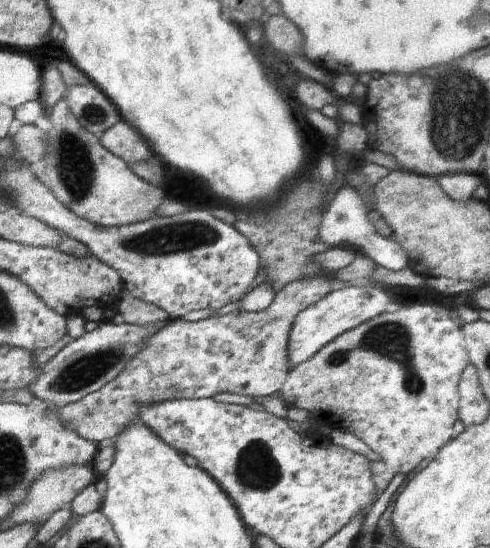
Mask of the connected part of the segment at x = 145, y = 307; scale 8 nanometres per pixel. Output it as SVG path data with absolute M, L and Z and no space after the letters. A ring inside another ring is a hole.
M124 288L119 292L116 310L120 312L124 323L133 325L157 323L162 322L163 319L169 319L168 313L165 310L141 298L132 296L132 293Z

